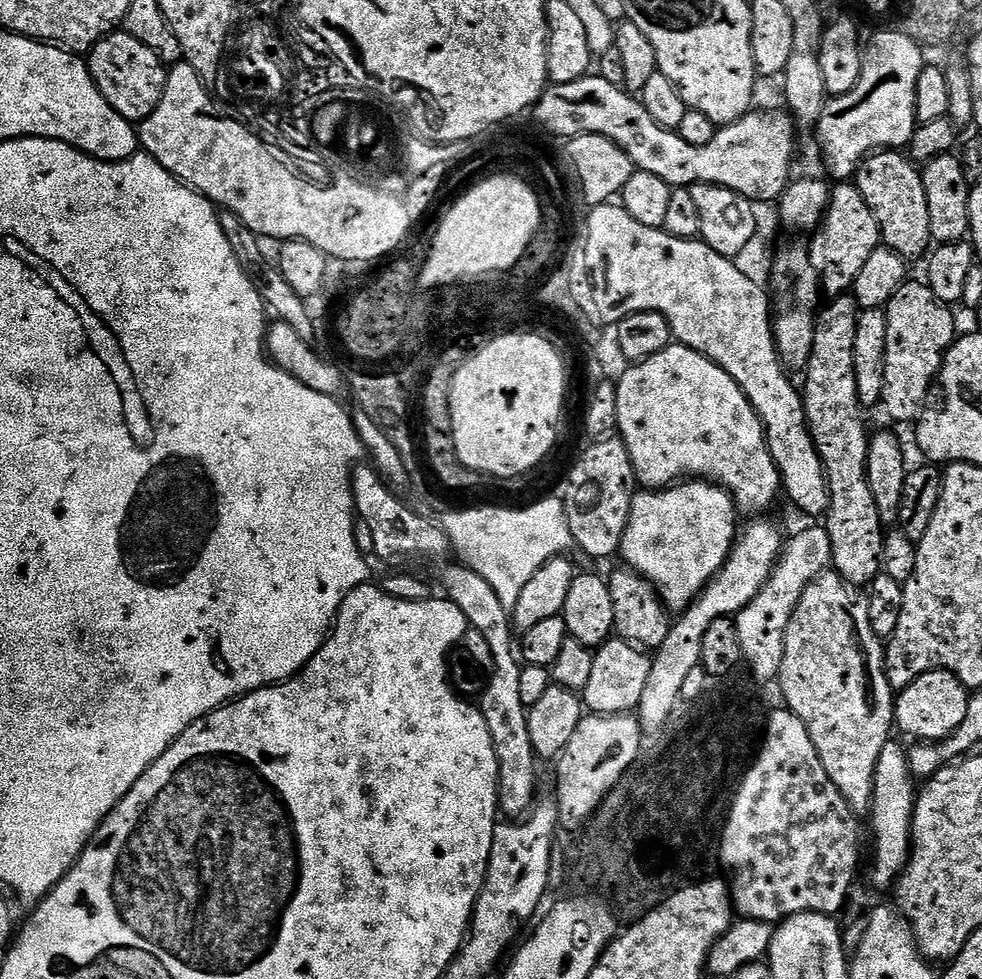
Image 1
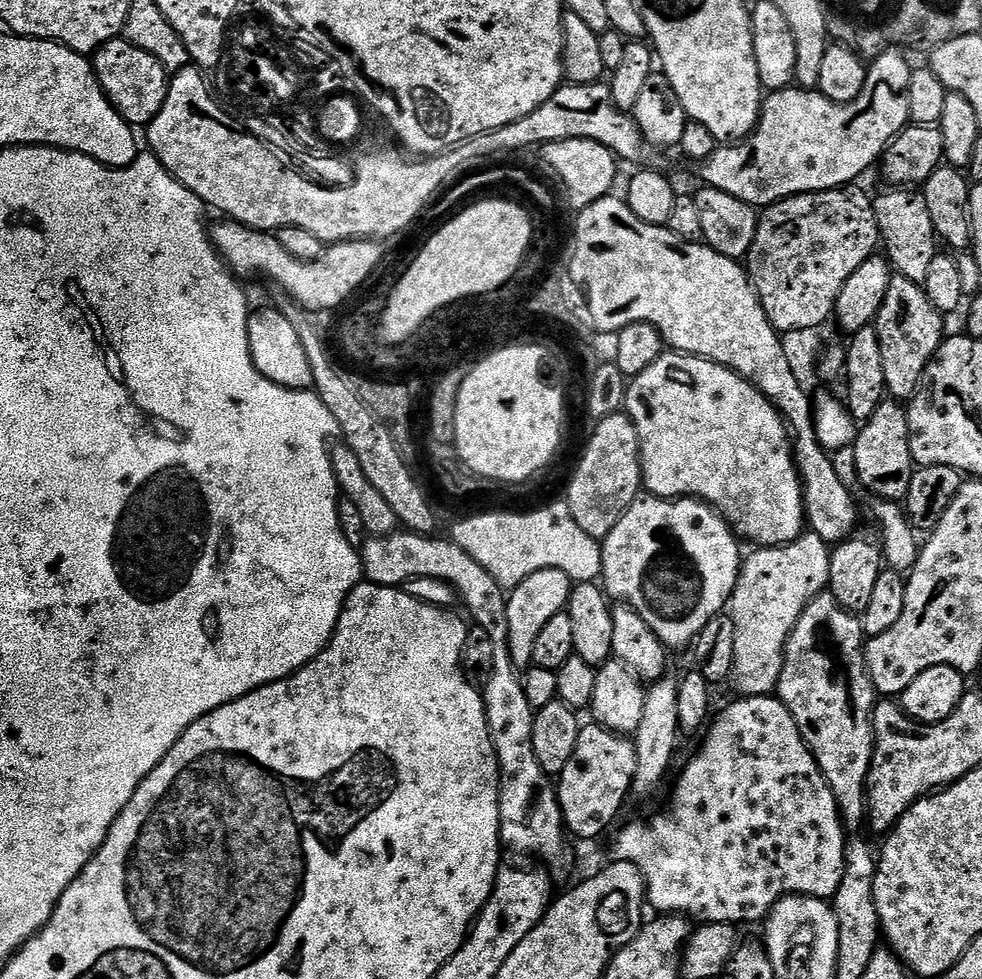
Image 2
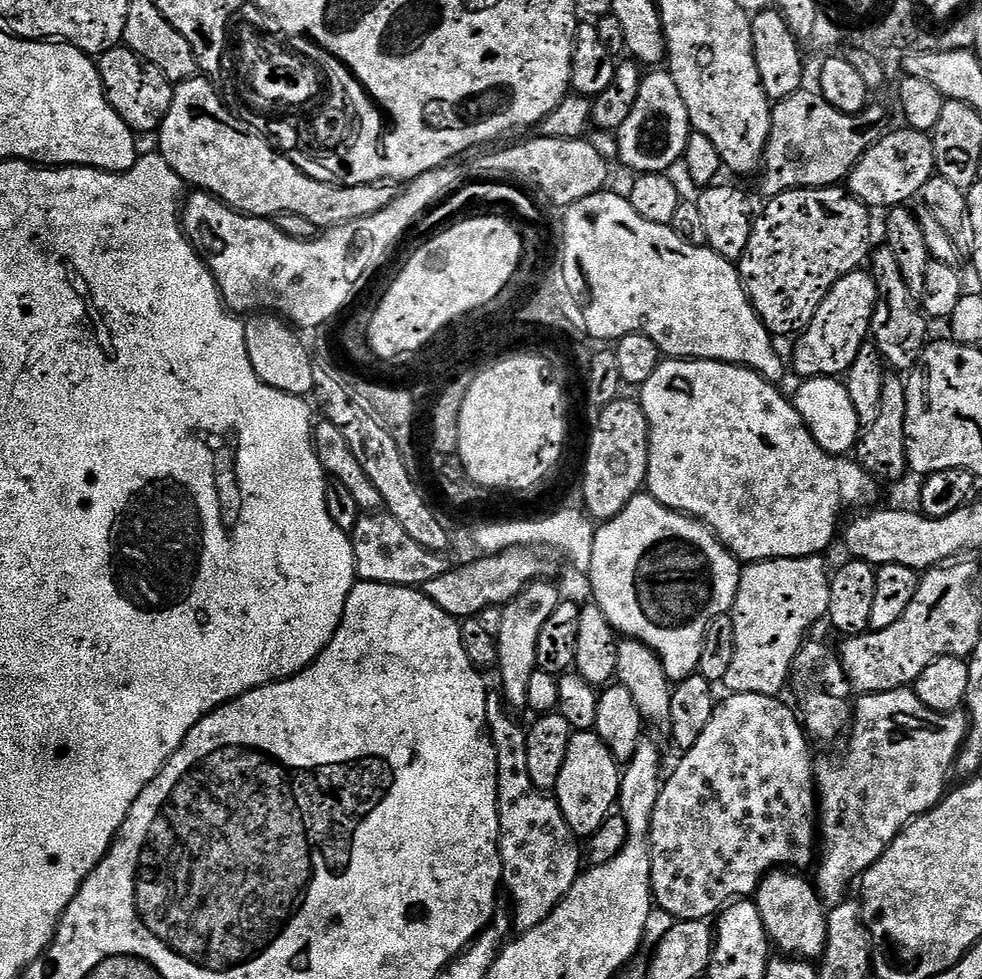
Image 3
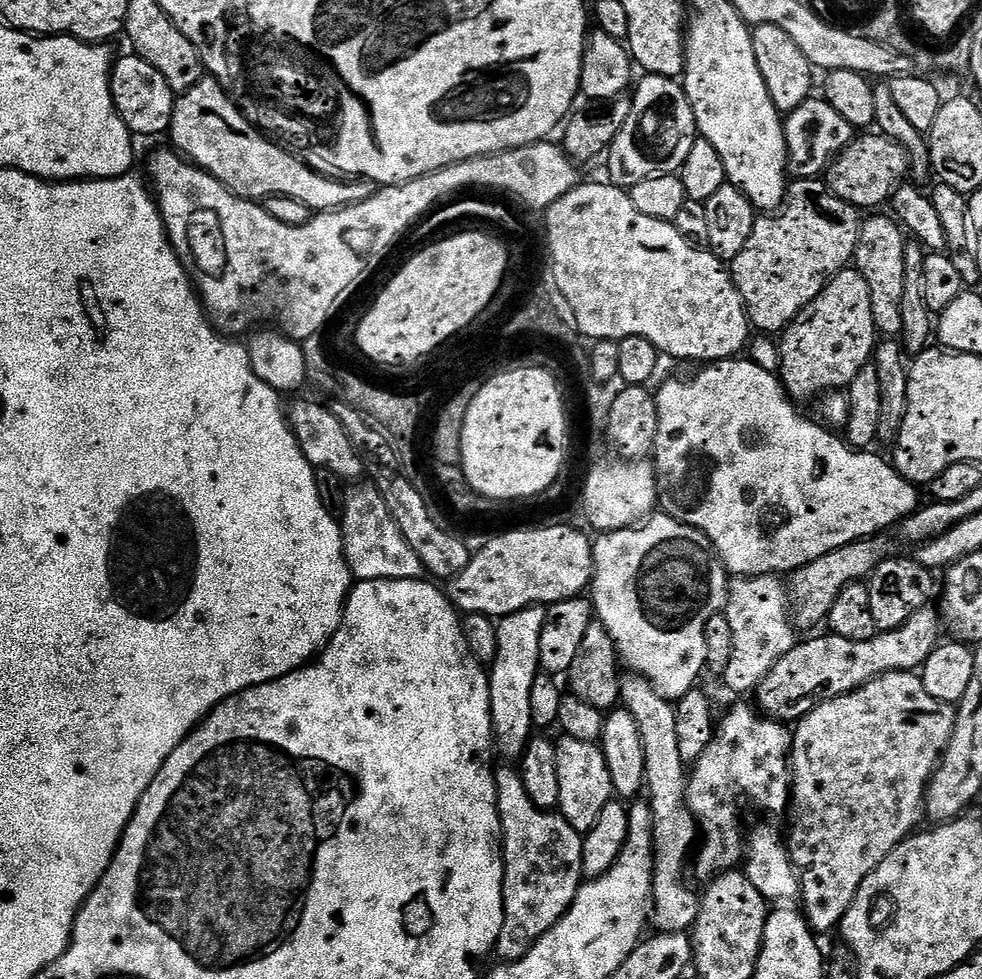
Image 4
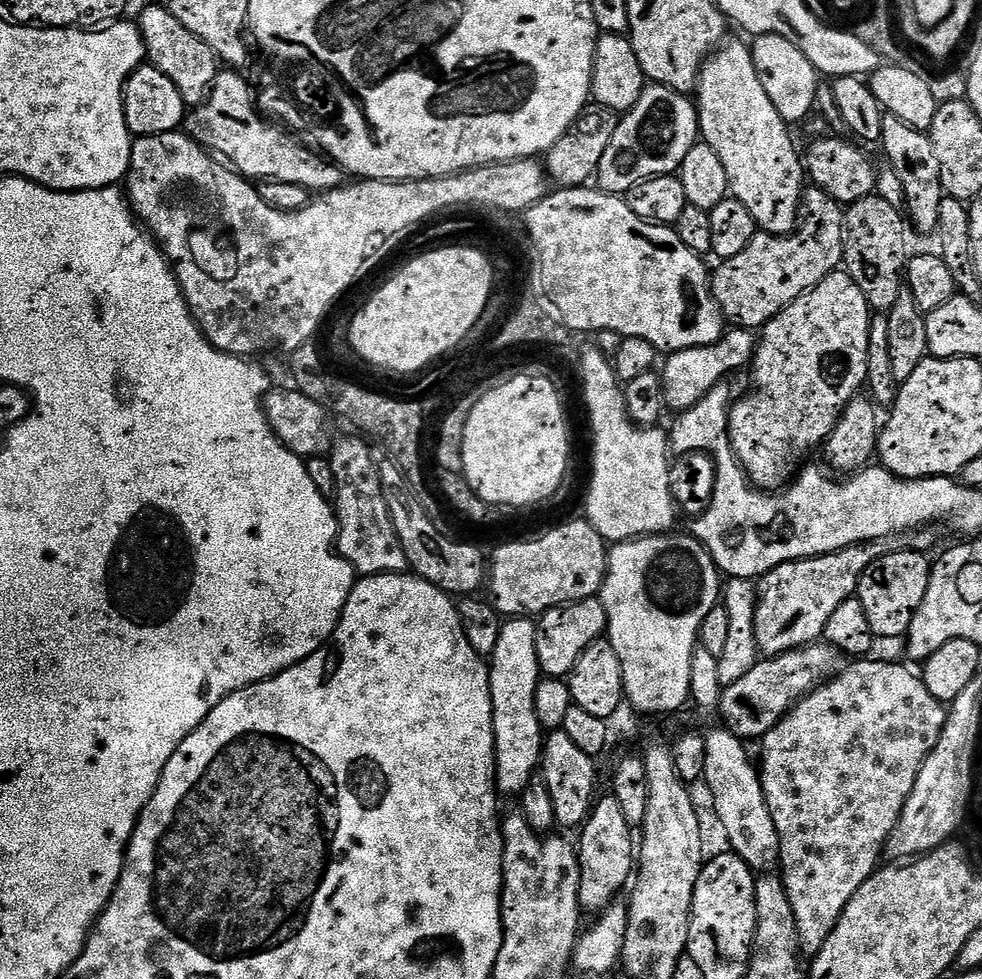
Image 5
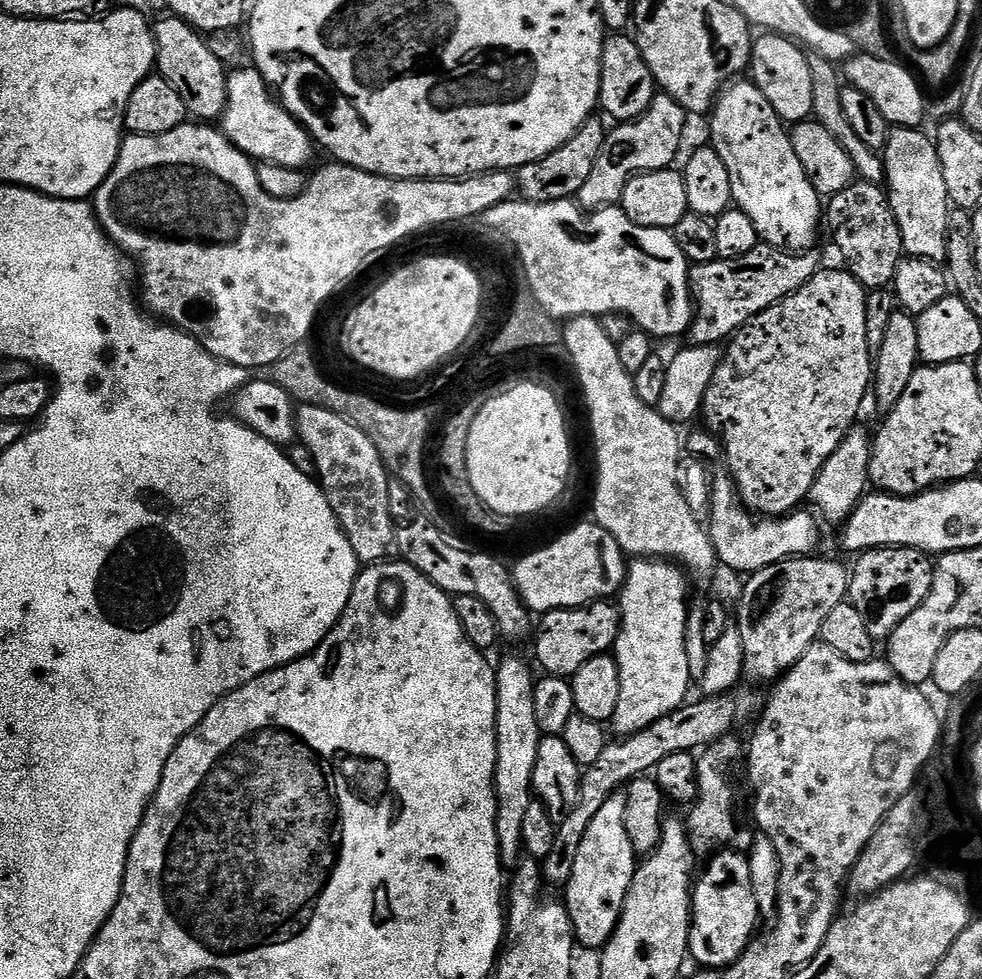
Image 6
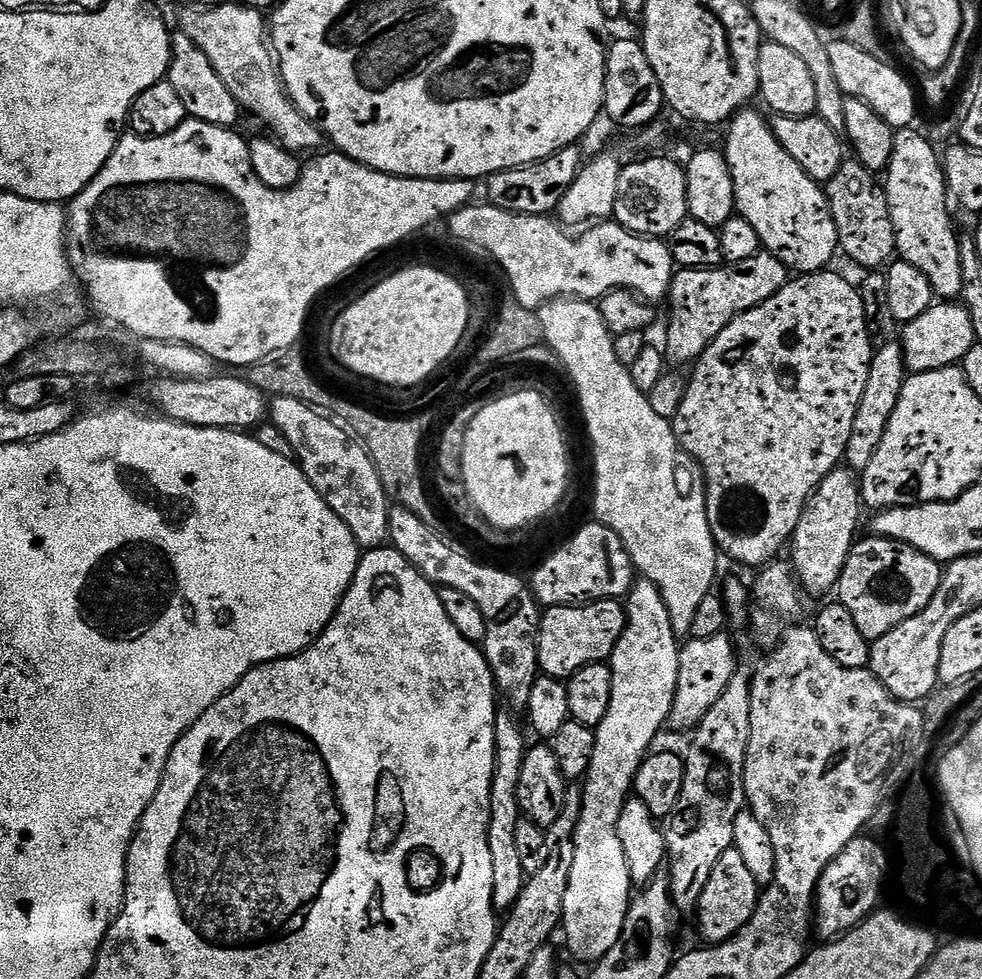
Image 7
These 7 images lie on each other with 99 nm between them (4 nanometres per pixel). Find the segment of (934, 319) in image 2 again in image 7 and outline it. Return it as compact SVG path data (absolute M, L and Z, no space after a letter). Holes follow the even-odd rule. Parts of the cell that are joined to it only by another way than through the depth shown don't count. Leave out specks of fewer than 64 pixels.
M855 158L845 159L844 165L826 185L828 205L840 239L839 251L844 252L864 270L880 270L897 255L894 222L890 218L888 196L883 183Z

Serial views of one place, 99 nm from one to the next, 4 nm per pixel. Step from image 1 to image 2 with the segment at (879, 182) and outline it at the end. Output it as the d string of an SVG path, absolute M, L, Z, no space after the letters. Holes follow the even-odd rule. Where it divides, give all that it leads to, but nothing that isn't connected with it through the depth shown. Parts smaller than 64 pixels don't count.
M892 186L872 201L874 218L878 222L880 244L883 255L892 265L895 275L905 276L910 282L923 285L926 282L928 267L938 255L938 237L934 222L930 218L930 209L926 206L923 191L908 186Z

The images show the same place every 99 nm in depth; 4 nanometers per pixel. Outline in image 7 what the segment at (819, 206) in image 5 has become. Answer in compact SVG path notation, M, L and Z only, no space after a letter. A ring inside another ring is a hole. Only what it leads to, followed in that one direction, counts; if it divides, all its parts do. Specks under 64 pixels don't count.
M761 250L754 258L746 258L746 262L741 264L718 268L680 268L672 277L668 337L662 343L667 363L695 365L735 316L774 298L774 294L778 294L789 279L789 268L767 250Z

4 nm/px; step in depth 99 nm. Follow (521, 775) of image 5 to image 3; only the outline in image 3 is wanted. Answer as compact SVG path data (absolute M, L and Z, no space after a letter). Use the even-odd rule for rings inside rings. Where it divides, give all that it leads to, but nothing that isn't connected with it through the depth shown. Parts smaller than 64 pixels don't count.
M541 578L533 583L526 585L520 593L516 595L509 604L503 605L500 616L500 629L495 629L494 635L498 646L498 658L496 668L500 672L500 688L502 699L509 709L527 709L526 694L530 683L530 674L537 672L536 659L538 658L538 633L542 631L542 626L546 623L546 618L554 614L554 606L558 606L562 599L562 593L552 584L547 584L547 579Z

